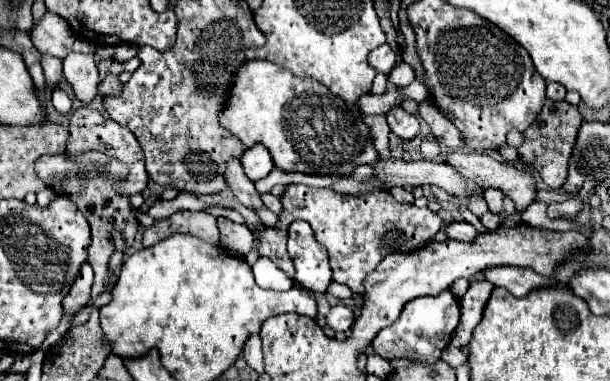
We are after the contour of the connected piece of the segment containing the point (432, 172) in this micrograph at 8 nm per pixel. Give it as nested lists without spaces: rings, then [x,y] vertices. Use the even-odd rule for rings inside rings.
[[[402,158],[392,160],[378,160],[374,164],[378,180],[388,186],[422,186],[422,184],[436,184],[446,190],[450,196],[468,198],[478,188],[470,186],[452,166],[440,164],[434,160],[418,160],[418,162],[404,162]]]

